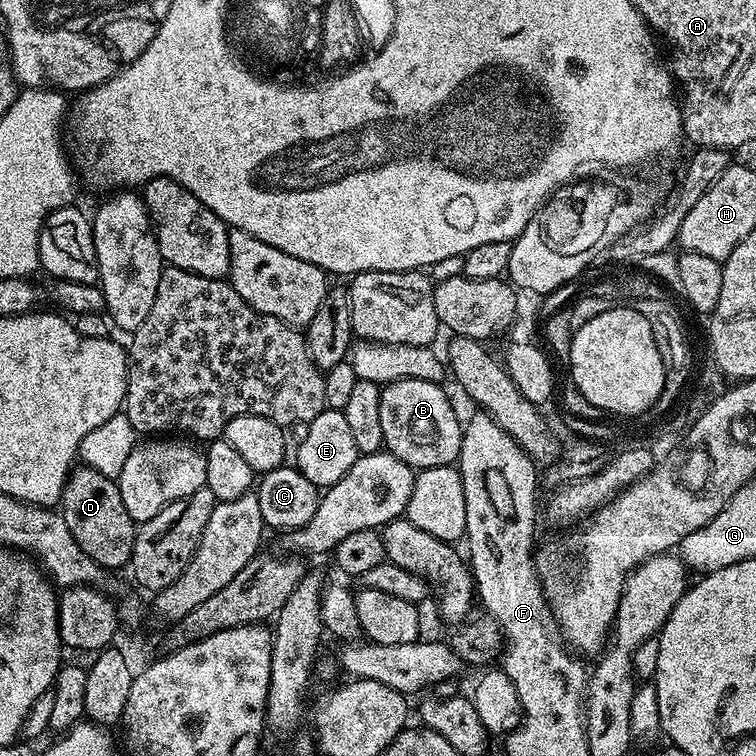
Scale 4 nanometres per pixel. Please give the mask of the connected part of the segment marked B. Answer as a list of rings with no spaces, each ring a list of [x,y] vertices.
[[[399,380],[380,389],[378,414],[382,417],[384,448],[402,458],[413,470],[455,465],[460,458],[462,420],[456,417],[440,386],[435,380]]]

